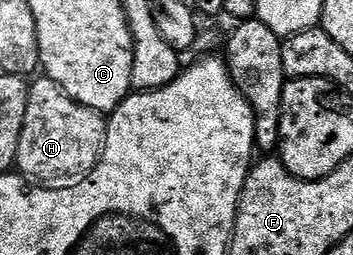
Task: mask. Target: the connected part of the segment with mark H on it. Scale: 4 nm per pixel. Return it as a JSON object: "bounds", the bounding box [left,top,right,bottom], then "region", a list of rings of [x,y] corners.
{"bounds":[17,76,107,189],"region":[[[35,76],[29,86],[28,111],[24,115],[24,131],[20,131],[17,172],[47,189],[76,187],[76,183],[84,183],[102,157],[107,118],[72,99],[50,77]]]}

